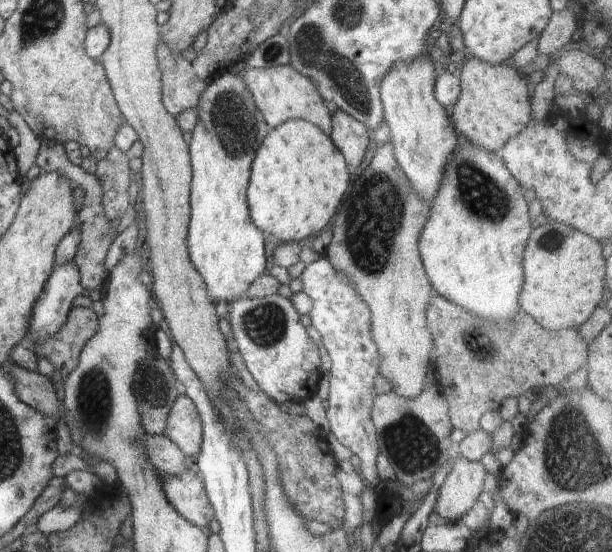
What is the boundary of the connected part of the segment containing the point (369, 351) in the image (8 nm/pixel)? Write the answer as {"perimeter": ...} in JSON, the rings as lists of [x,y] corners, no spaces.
{"perimeter":[[[319,257],[306,265],[299,277],[303,292],[311,299],[311,324],[321,334],[321,340],[331,358],[329,397],[326,416],[337,441],[359,457],[359,476],[367,485],[376,487],[381,478],[377,474],[377,430],[371,418],[373,400],[377,396],[375,378],[379,374],[379,352],[371,336],[371,310],[357,294],[355,282],[341,270],[333,268],[327,257]]]}

